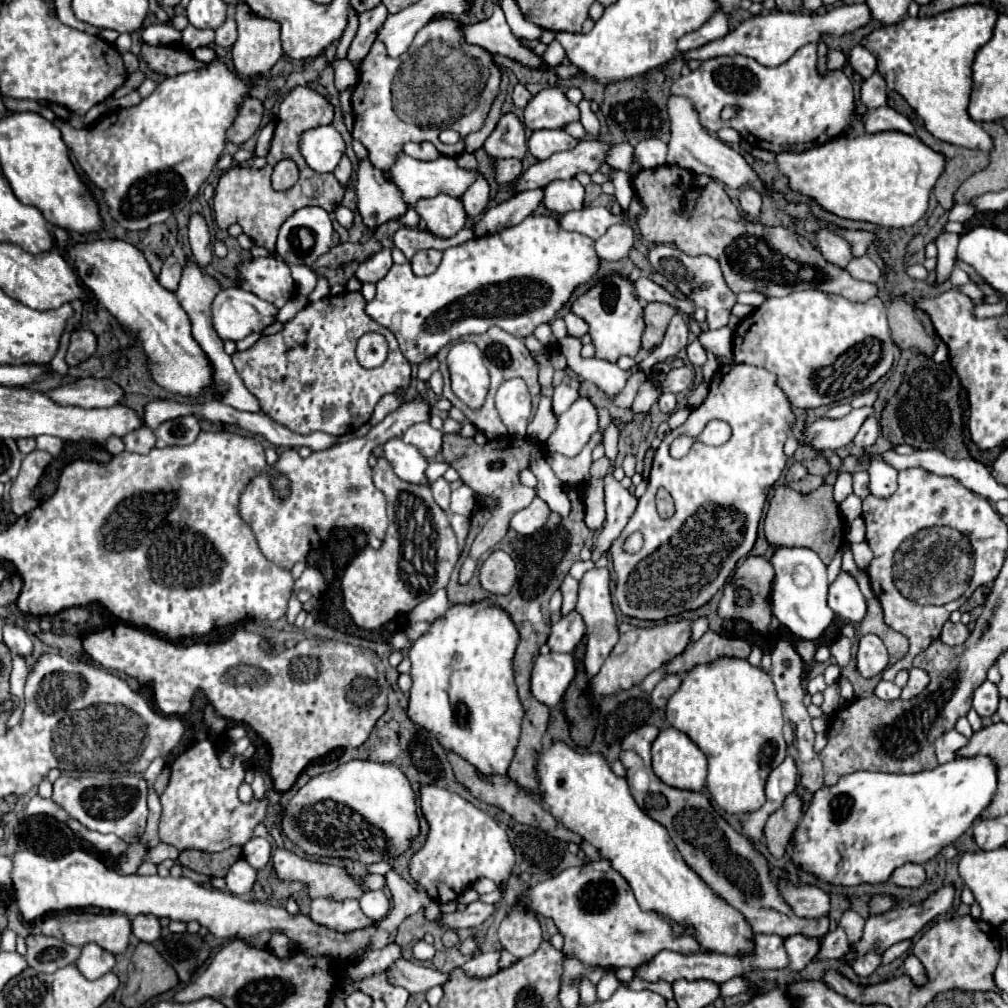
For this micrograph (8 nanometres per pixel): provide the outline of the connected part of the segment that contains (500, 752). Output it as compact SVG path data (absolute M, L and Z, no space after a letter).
M474 601L474 603L454 603L450 605L450 609L446 611L446 615L438 617L436 621L430 623L430 629L414 641L408 657L412 661L412 689L410 689L410 705L408 705L408 717L428 729L438 741L442 747L458 753L460 757L464 757L466 761L470 761L480 773L484 775L492 775L492 773L500 773L504 775L508 771L508 765L514 757L514 749L516 749L516 743L519 742L520 737L520 723L522 723L522 717L524 717L524 709L522 709L522 703L520 703L518 697L518 691L514 689L514 669L512 669L512 659L514 659L514 653L516 653L516 647L518 647L518 629L514 629L514 621L510 621L510 615L506 613L506 609L502 609L500 605L480 605L480 601Z

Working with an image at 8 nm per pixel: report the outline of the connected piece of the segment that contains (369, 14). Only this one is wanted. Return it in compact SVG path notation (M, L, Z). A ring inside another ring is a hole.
M380 3L378 7L360 13L360 27L358 33L348 49L348 61L354 65L354 69L358 69L358 61L362 61L362 57L366 57L366 53L370 51L370 45L376 39L376 33L380 29L380 25L384 23L388 11L386 7Z

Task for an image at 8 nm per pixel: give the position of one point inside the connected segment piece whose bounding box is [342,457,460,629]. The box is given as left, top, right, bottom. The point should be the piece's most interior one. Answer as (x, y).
(419, 552)

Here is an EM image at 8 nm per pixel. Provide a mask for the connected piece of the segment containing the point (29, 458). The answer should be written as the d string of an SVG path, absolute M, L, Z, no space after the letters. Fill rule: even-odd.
M32 451L24 457L22 467L18 477L12 483L10 489L10 497L12 497L12 511L22 517L26 515L30 509L34 509L38 505L38 501L32 497L36 485L40 483L46 467L50 465L52 457L46 451Z

